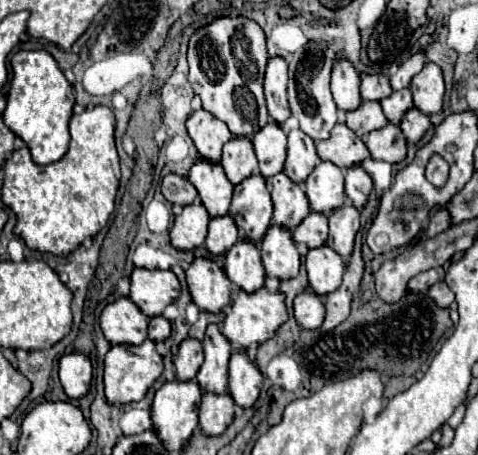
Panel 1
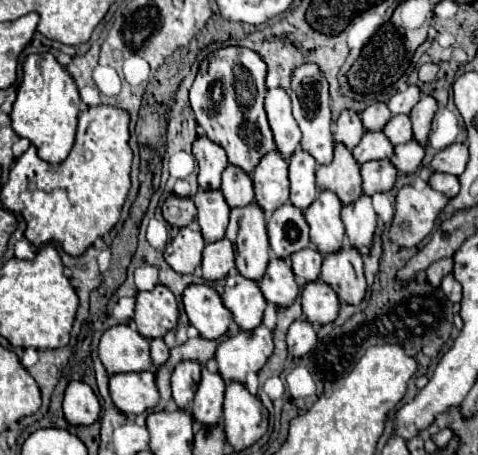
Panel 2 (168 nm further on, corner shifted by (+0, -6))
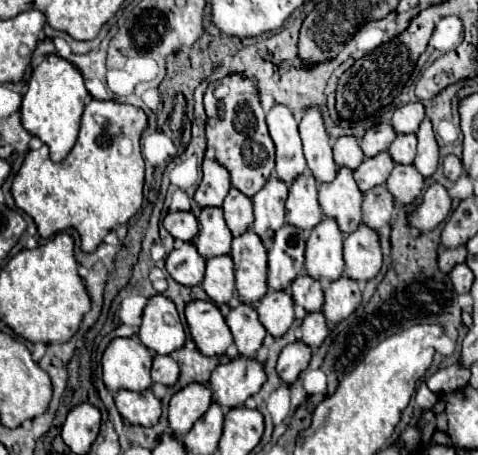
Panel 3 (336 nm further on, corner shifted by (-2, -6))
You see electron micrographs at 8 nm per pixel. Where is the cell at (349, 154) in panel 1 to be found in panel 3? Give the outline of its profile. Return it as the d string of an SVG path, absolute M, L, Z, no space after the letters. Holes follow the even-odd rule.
M339 167L337 177L331 183L319 183L319 205L327 217L333 217L339 223L343 233L355 231L361 223L361 201L363 193L349 167Z

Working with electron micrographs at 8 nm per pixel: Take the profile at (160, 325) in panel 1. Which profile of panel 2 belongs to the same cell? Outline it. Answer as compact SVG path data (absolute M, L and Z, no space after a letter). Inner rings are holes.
M153 339L151 341L151 359L153 359L155 367L165 365L165 361L169 359L169 349L167 349L163 339Z

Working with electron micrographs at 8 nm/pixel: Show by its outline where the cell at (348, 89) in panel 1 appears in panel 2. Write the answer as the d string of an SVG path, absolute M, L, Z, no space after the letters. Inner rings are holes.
M343 111L341 117L337 119L335 143L343 143L349 151L353 151L353 147L357 147L357 143L361 141L361 135L363 135L363 125L359 115L353 111Z

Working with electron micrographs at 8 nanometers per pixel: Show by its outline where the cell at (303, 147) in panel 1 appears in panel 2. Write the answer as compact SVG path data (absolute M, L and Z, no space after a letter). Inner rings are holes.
M297 149L289 159L289 181L291 181L291 197L289 203L301 211L305 211L317 199L317 183L315 183L315 159Z

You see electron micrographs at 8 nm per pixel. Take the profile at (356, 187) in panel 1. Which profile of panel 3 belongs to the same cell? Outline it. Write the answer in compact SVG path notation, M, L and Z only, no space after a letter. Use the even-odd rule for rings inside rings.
M359 223L359 227L345 237L345 271L351 279L369 281L381 271L383 253L375 229Z

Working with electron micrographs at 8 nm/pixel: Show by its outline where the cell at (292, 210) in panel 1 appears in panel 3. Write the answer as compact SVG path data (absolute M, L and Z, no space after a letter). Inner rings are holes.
M285 223L275 231L271 249L269 249L269 287L271 289L287 289L295 275L305 271L305 245L307 231Z

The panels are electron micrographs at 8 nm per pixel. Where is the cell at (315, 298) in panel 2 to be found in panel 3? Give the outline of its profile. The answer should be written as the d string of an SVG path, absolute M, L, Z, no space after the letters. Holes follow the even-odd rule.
M323 311L307 313L305 319L303 319L303 325L301 325L301 331L303 331L301 341L305 345L309 345L311 349L317 349L329 333L329 325L327 325L327 319L325 319Z

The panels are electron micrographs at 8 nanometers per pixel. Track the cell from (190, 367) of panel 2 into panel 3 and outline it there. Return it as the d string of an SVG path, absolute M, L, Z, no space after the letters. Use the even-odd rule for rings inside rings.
M193 381L187 387L179 389L169 403L169 425L175 437L187 433L193 423L207 411L213 399L213 391L209 385Z

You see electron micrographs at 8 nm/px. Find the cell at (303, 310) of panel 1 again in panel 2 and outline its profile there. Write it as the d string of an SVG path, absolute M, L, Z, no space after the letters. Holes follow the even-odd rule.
M301 319L301 321L295 321L291 327L289 327L289 333L287 333L287 349L289 349L289 355L293 359L301 359L305 357L313 345L317 341L317 335L315 335L315 329L309 321Z

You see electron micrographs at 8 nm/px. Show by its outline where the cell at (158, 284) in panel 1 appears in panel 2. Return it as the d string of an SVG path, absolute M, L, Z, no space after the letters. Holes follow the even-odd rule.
M157 285L153 291L137 293L133 321L143 337L147 339L165 337L165 333L177 327L179 321L177 317L179 311L175 295L165 285Z

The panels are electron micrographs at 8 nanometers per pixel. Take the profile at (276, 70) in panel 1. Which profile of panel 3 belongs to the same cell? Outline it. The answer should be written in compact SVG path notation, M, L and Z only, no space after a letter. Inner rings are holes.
M273 105L267 113L267 127L277 147L275 175L291 185L295 175L301 175L307 169L297 121L285 105Z

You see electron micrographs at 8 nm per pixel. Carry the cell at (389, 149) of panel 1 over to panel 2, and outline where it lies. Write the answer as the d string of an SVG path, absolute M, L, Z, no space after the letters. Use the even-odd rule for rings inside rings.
M369 161L361 167L361 177L363 177L363 193L373 197L375 193L385 193L391 191L397 179L397 169L391 165L391 161Z

